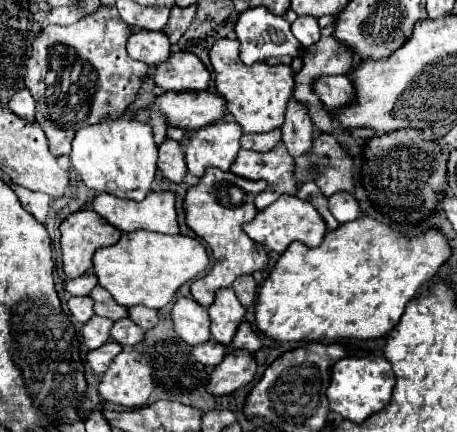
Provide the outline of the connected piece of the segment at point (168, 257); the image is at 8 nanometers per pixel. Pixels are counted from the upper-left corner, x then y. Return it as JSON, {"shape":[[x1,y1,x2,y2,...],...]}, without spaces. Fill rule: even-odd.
{"shape":[[134,230,134,232,122,234,122,238,114,246,96,250,92,262,94,262,94,274,98,276,98,284,104,286,120,306,130,308,130,306,140,304,140,306,156,308,156,310,172,302,174,292,188,280,194,280,198,274,206,272,210,264,206,248,196,238,182,236,182,234,168,236,168,234,158,234,158,232,148,232,148,230]]}

